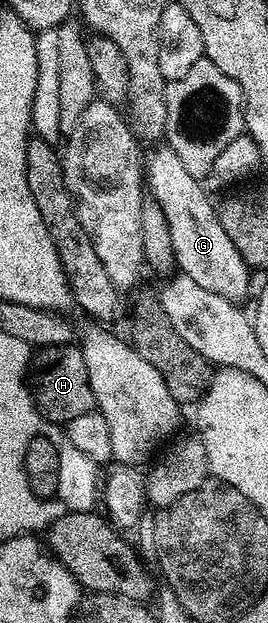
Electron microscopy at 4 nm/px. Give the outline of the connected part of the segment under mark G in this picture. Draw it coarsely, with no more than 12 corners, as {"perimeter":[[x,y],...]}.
{"perimeter":[[168,145],[146,153],[182,275],[242,303],[249,265],[202,181]]}

